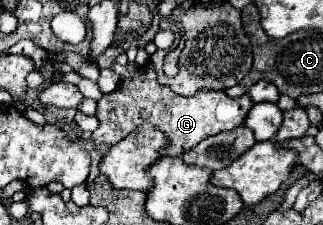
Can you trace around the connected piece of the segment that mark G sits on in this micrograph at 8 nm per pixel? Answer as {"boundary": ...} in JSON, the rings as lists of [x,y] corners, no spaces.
{"boundary":[[[148,63],[126,85],[120,85],[110,95],[102,95],[96,111],[100,125],[92,133],[92,141],[96,145],[100,143],[114,145],[120,139],[124,139],[128,133],[132,133],[140,123],[152,123],[160,127],[168,139],[168,145],[162,149],[162,155],[176,157],[192,149],[194,145],[198,145],[202,139],[210,135],[216,135],[220,131],[230,131],[242,125],[250,107],[252,107],[250,97],[230,99],[224,91],[198,91],[194,97],[182,97],[174,93],[170,87],[162,87],[156,79],[152,65]]]}

